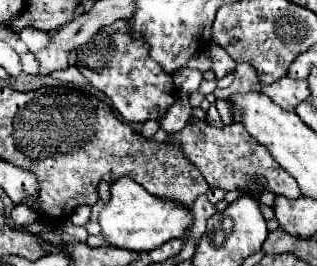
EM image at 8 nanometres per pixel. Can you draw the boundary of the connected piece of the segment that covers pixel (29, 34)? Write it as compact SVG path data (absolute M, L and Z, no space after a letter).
M25 27L21 33L19 33L19 37L23 39L23 43L29 47L29 51L31 53L37 53L39 49L45 49L45 45L49 45L51 43L51 33L47 33L47 31L37 31L37 29L33 29L33 27Z

